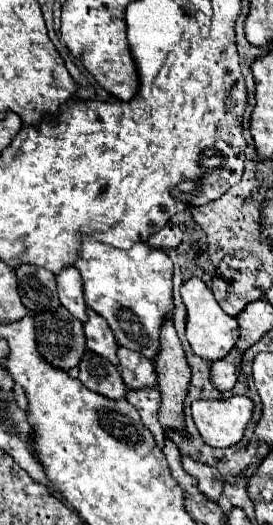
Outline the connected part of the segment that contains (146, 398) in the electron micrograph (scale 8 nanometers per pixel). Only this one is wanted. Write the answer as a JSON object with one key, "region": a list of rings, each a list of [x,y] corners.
{"region":[[[143,388],[143,390],[129,390],[127,392],[127,400],[139,410],[141,414],[141,422],[151,430],[151,434],[157,440],[157,446],[163,448],[165,444],[165,432],[157,420],[157,412],[159,412],[159,390],[157,388]]]}

